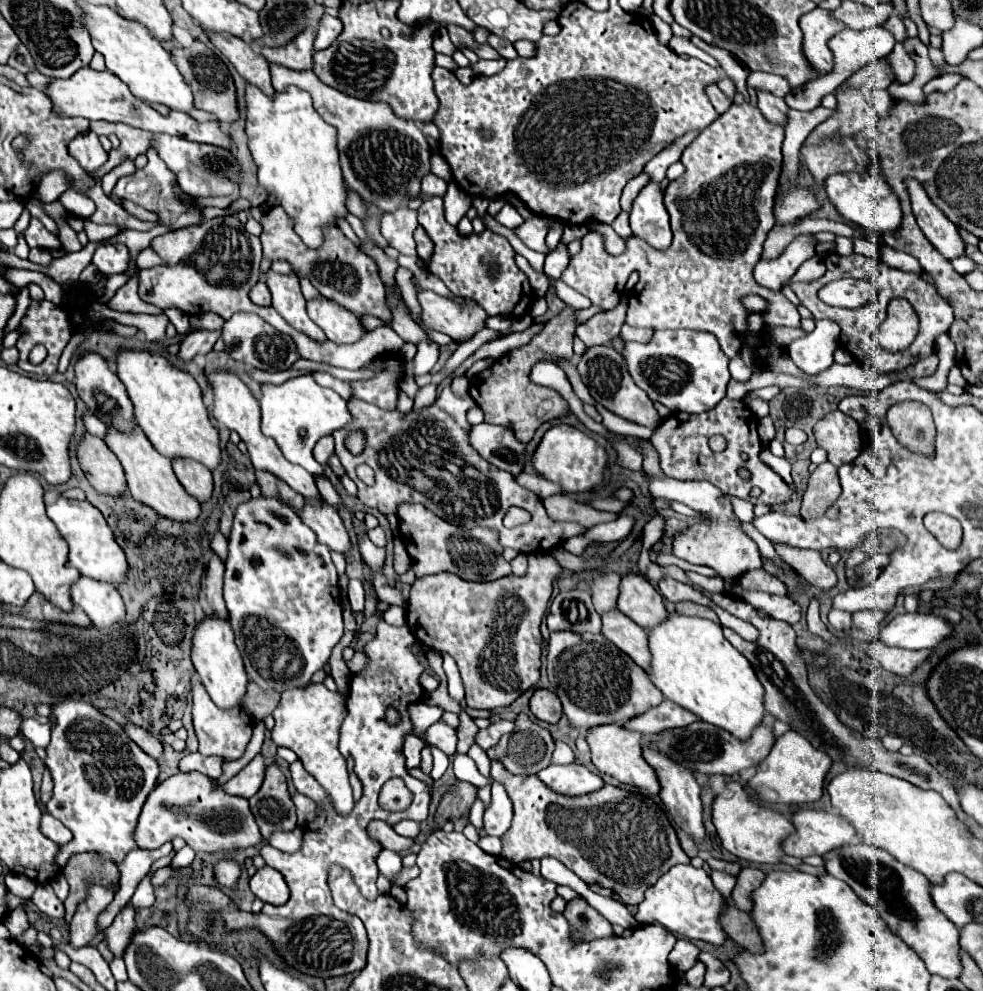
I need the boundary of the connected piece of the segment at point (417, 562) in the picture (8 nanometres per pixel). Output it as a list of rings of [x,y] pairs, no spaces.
[[[401,504],[397,514],[401,522],[399,528],[403,534],[403,542],[413,560],[417,578],[427,576],[427,574],[453,572],[461,576],[463,580],[489,582],[489,580],[499,580],[511,574],[509,562],[503,560],[501,548],[497,546],[497,534],[493,534],[491,530],[459,528],[455,524],[445,522],[443,518],[427,510],[423,504]]]

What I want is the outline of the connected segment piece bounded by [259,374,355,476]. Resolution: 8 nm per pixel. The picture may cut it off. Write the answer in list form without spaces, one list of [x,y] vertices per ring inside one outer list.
[[[309,374],[291,378],[279,386],[261,386],[261,430],[271,436],[281,448],[283,456],[305,468],[313,476],[325,474],[321,464],[313,457],[313,448],[319,438],[331,436],[335,430],[349,426],[355,418],[347,408],[347,400],[337,392],[319,386]]]

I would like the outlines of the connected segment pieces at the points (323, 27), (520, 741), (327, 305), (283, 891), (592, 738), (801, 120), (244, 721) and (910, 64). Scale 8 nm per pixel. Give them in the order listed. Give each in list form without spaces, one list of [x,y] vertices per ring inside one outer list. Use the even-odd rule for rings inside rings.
[[[323,16],[319,22],[319,30],[317,30],[317,38],[315,38],[315,50],[323,50],[325,46],[329,46],[343,30],[343,22],[335,16]]]
[[[519,714],[515,730],[499,740],[487,754],[491,760],[499,760],[509,772],[537,774],[551,764],[555,742],[551,732],[535,724],[527,714]]]
[[[311,300],[307,302],[307,314],[325,332],[327,340],[335,344],[353,344],[367,334],[357,316],[335,302]]]
[[[263,866],[255,872],[251,878],[251,890],[259,900],[275,906],[281,906],[289,900],[289,886],[283,874],[271,866]]]
[[[605,724],[601,728],[591,730],[587,734],[587,742],[591,746],[591,762],[597,766],[599,772],[609,774],[609,776],[617,778],[621,784],[631,784],[653,796],[659,794],[659,790],[661,790],[659,778],[641,754],[641,734],[623,730],[619,724]]]
[[[817,106],[809,112],[789,110],[789,126],[785,128],[785,142],[783,142],[783,174],[779,178],[781,192],[787,192],[795,186],[797,170],[799,170],[799,148],[809,136],[809,132],[819,126],[825,118],[835,116],[835,110]]]
[[[193,676],[191,684],[193,684],[193,726],[199,738],[199,752],[205,756],[221,756],[225,760],[239,760],[245,754],[245,748],[251,740],[251,730],[253,730],[251,718],[243,710],[225,712],[217,708],[197,676]]]
[[[897,42],[895,48],[893,48],[893,52],[887,56],[887,64],[893,70],[893,76],[895,76],[893,82],[895,84],[907,84],[907,82],[913,80],[913,76],[915,76],[915,62],[905,52],[905,48],[903,48],[901,42]]]

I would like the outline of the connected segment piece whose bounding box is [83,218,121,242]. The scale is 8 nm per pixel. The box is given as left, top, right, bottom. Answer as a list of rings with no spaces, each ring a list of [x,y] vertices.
[[[89,218],[85,220],[85,234],[87,234],[87,238],[91,240],[91,242],[101,242],[101,240],[105,240],[105,238],[111,238],[111,236],[115,236],[117,232],[121,232],[117,226],[99,226],[99,224],[93,224]]]

